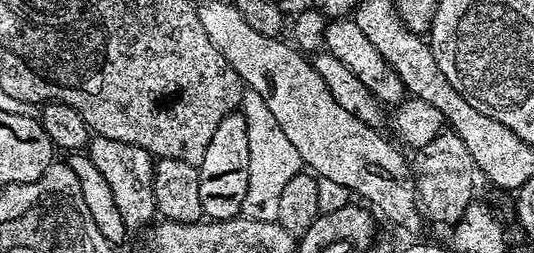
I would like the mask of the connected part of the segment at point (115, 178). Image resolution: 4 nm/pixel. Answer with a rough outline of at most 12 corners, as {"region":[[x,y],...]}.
{"region":[[91,138],[88,154],[128,229],[153,224],[155,156]]}

